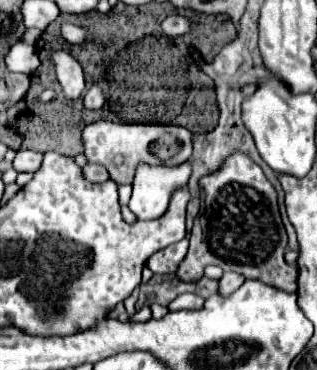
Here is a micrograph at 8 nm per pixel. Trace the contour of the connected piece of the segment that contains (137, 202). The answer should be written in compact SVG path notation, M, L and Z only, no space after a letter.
M191 160L175 168L141 164L137 168L133 182L133 196L129 200L131 212L139 220L159 218L167 210L171 192L175 188L187 186L189 176L191 176Z

